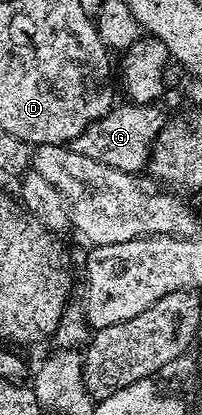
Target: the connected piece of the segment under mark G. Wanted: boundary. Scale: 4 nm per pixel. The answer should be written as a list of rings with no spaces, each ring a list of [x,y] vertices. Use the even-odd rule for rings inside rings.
[[[131,103],[117,104],[109,109],[108,113],[102,115],[96,121],[90,122],[84,128],[79,137],[74,141],[75,148],[80,150],[82,155],[87,155],[89,159],[98,159],[98,163],[106,163],[110,167],[118,167],[118,171],[137,174],[140,169],[143,170],[148,162],[152,151],[152,145],[156,141],[156,136],[166,124],[166,117],[159,113],[155,104],[136,105]]]

